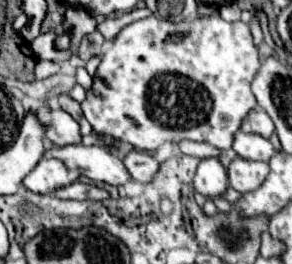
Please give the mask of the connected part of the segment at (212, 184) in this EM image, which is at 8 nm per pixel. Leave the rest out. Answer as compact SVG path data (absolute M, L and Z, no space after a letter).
M206 158L200 162L194 176L194 188L208 200L224 196L228 188L228 176L218 158Z

